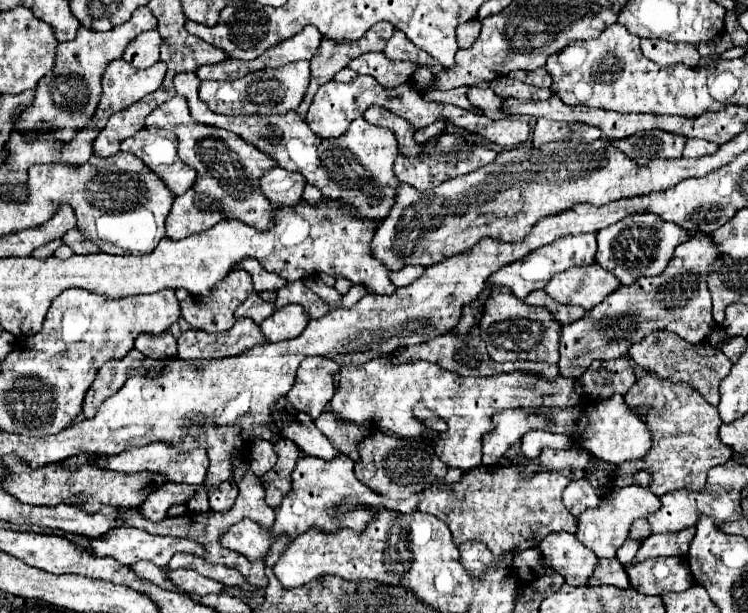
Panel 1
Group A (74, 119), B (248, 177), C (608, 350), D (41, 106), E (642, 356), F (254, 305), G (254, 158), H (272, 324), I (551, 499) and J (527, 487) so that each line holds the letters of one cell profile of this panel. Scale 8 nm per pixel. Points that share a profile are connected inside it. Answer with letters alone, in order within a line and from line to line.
A D
B G
C
E
F
H
I J

